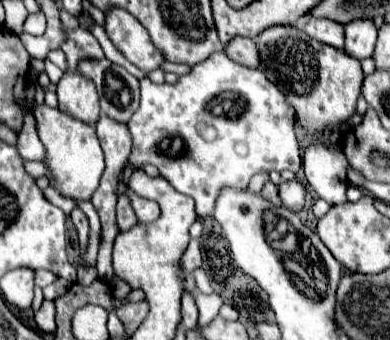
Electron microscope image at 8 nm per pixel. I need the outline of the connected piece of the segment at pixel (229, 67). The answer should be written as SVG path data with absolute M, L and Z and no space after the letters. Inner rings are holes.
M224 51L212 53L212 57L208 57L206 61L194 65L192 73L180 77L176 85L156 85L150 79L140 79L140 93L140 109L128 123L128 129L132 133L130 163L138 167L142 167L144 163L156 165L160 175L168 179L174 189L184 195L190 195L196 201L198 217L206 217L212 213L216 197L220 195L220 189L224 189L224 185L242 189L256 173L284 169L298 173L298 169L302 167L300 147L294 131L294 111L286 105L284 93L280 93L280 89L272 85L260 69L244 67L228 59ZM216 105L228 105L228 117L218 115ZM176 137L182 139L184 147L176 157L172 157L166 151L164 143Z

